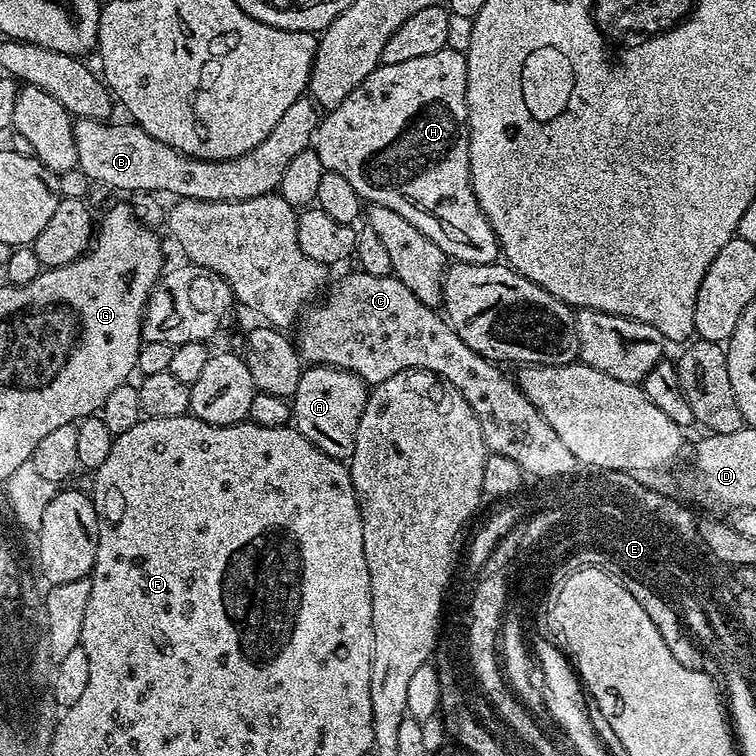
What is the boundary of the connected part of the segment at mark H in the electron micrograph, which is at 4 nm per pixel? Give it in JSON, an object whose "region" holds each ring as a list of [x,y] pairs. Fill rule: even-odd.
{"region":[[[450,48],[438,50],[438,54],[425,54],[423,58],[410,58],[410,62],[381,64],[361,84],[354,86],[354,90],[350,90],[350,94],[346,94],[346,98],[342,98],[342,102],[337,108],[331,109],[321,119],[320,125],[316,127],[314,147],[326,172],[342,174],[342,178],[346,178],[346,182],[350,182],[350,186],[354,186],[361,201],[386,206],[386,210],[394,210],[394,214],[402,214],[402,218],[406,218],[406,222],[418,226],[418,230],[422,230],[422,234],[426,234],[426,238],[433,240],[443,250],[445,257],[461,264],[494,264],[502,256],[500,243],[482,206],[478,206],[478,198],[472,189],[470,146],[468,145],[468,107],[466,106],[467,69],[467,55],[455,52]]]}

